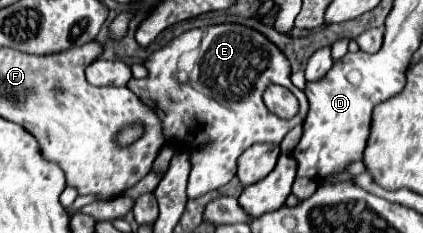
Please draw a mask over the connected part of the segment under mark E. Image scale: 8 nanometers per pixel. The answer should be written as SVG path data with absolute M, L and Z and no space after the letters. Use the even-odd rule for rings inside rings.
M212 24L212 26L186 30L180 36L172 38L160 50L152 52L144 62L144 66L148 68L148 76L140 80L130 78L126 86L136 96L140 96L140 100L146 106L154 108L156 116L160 118L162 134L166 142L172 140L172 144L176 144L178 148L190 148L192 170L188 176L188 198L198 198L210 190L228 184L236 174L236 160L246 148L258 142L280 144L286 132L290 132L290 128L304 124L306 120L308 100L304 90L296 88L290 80L292 76L290 60L262 32L248 28L244 24ZM268 84L284 84L298 98L300 110L292 120L278 118L264 106L262 94Z

